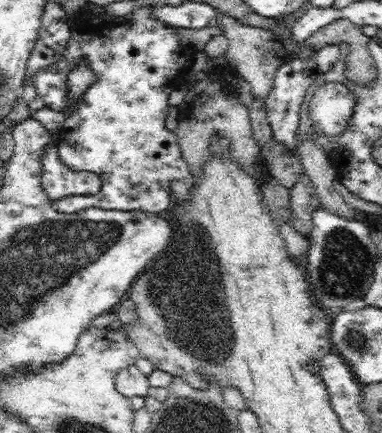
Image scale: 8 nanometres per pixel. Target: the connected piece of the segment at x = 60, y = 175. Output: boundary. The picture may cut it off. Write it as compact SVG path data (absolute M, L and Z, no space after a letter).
M53 142L41 156L43 177L41 185L50 200L55 201L70 195L85 197L98 194L101 188L100 177L93 172L72 170L58 157L58 147Z

